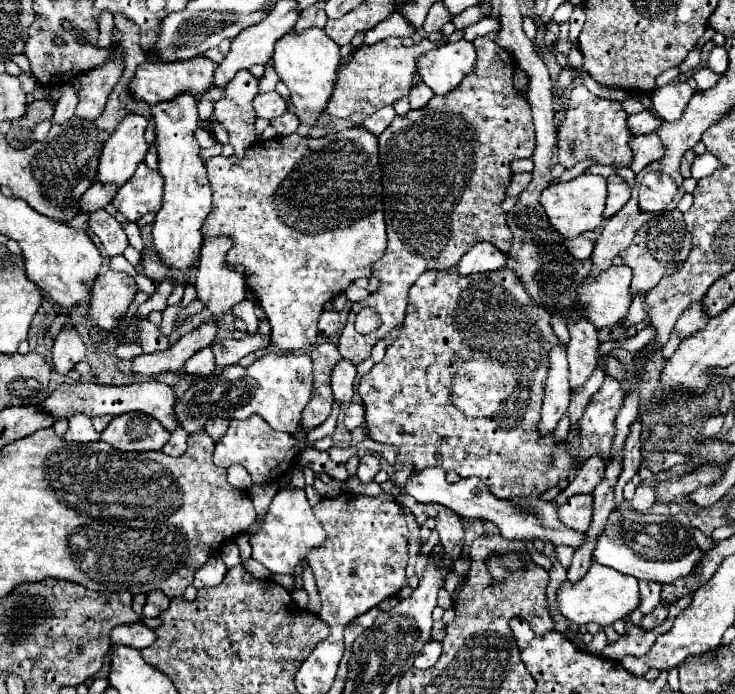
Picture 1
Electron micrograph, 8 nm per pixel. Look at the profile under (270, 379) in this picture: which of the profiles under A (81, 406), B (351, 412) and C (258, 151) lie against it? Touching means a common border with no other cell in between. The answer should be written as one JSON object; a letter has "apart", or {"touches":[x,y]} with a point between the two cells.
{"A":{"touches":[175,412]},"B":"apart","C":{"touches":[290,351]}}

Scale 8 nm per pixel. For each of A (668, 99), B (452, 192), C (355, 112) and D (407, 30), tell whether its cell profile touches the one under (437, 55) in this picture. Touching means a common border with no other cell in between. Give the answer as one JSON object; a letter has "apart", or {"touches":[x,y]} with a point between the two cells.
{"A":"apart","B":{"touches":[464,76]},"C":{"touches":[427,52]},"D":"apart"}

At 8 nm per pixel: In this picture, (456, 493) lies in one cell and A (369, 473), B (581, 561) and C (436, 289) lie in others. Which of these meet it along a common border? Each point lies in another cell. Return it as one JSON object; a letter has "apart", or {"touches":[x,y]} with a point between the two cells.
{"A":"apart","B":{"touches":[580,546]},"C":{"touches":[494,494]}}

